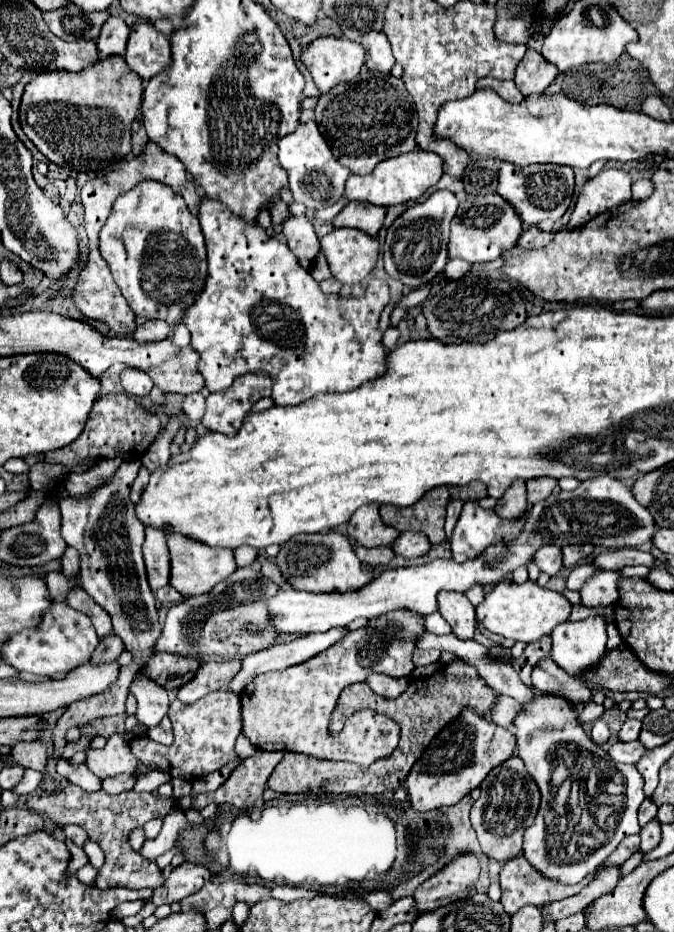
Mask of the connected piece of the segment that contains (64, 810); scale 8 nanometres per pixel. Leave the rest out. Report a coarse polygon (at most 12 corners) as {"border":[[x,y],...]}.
{"border":[[73,783],[25,809],[83,827],[105,853],[99,889],[157,889],[159,867],[131,849],[131,829],[177,801]]}

